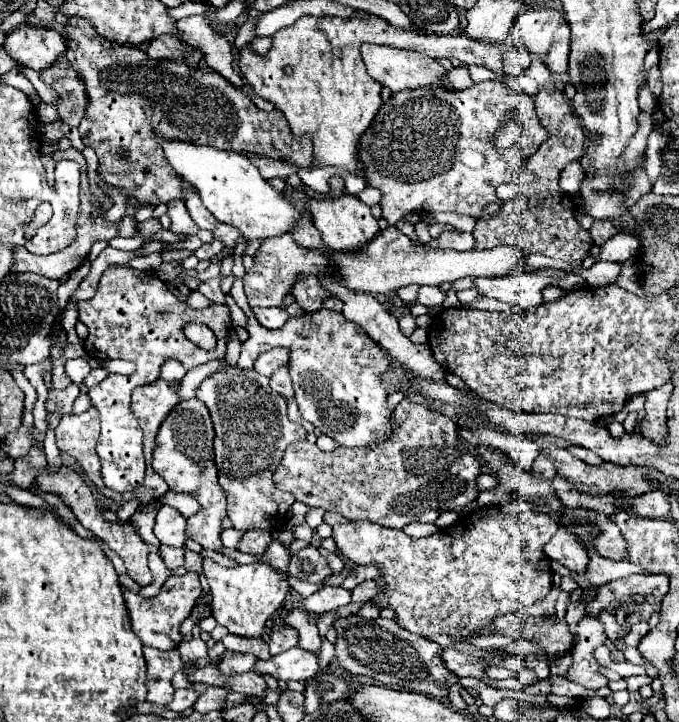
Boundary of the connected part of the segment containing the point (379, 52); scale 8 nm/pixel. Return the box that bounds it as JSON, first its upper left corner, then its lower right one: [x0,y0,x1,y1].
[361,44,447,92]

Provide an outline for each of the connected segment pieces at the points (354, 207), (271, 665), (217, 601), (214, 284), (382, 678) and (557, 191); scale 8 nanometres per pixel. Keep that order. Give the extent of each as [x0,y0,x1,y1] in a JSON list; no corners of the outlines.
[[307,194,381,252],[255,646,319,682],[203,560,291,636],[199,276,225,302],[335,614,457,698],[473,86,593,262]]

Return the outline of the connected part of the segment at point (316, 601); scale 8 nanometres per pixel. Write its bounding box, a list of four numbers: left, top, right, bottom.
[303,586,351,614]

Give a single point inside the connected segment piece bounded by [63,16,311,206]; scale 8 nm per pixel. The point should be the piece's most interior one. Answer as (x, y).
(128, 93)

